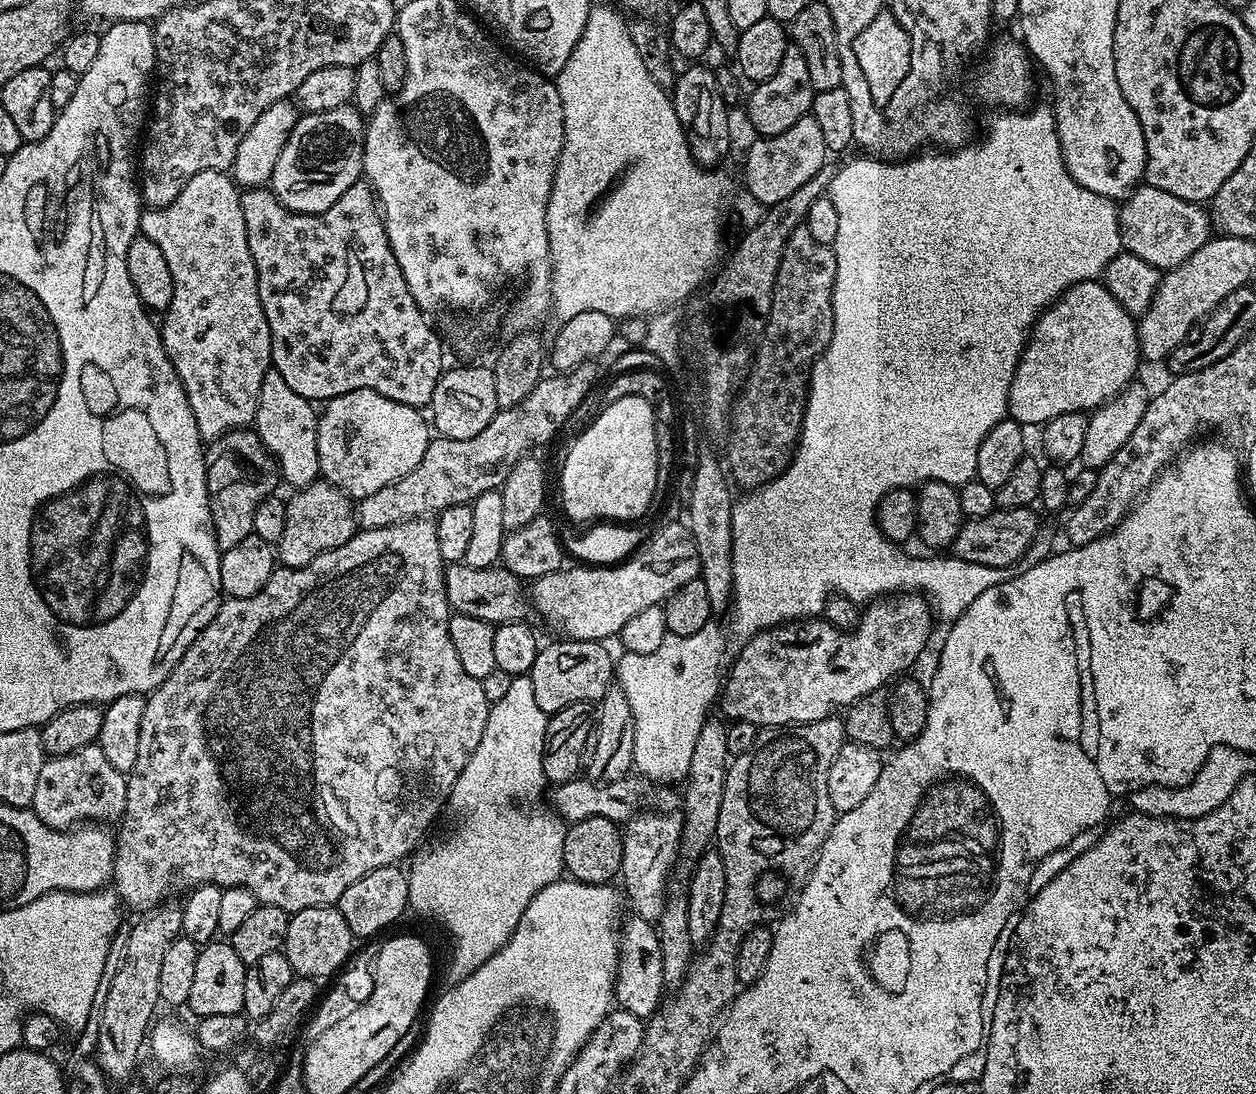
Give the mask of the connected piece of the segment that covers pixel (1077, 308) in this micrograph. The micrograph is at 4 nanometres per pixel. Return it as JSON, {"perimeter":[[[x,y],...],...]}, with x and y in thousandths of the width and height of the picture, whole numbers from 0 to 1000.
{"perimeter":[[[875,255],[850,263],[840,278],[826,291],[818,305],[818,314],[812,325],[803,357],[803,380],[816,389],[830,389],[836,382],[842,382],[842,378],[866,378],[887,364],[897,351],[902,350],[904,344],[901,343],[909,333],[904,298],[905,293],[890,280],[890,272],[887,272]]]}

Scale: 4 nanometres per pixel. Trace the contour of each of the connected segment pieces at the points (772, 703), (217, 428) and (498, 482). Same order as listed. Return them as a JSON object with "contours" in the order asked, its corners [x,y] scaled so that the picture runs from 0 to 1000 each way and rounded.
{"contours":[[[[721,541],[693,549],[686,559],[683,572],[677,578],[665,574],[655,565],[635,567],[611,574],[590,588],[592,590],[587,600],[585,597],[581,613],[576,622],[572,647],[580,654],[580,659],[593,658],[605,665],[623,665],[628,662],[651,660],[674,648],[676,644],[689,634],[701,632],[708,623],[722,615],[720,613],[735,598],[742,581],[742,567],[744,560],[741,551],[729,541]]],[[[161,155],[148,166],[145,177],[142,177],[135,188],[118,190],[111,195],[111,215],[119,218],[119,221],[129,229],[135,242],[135,254],[139,254],[139,272],[135,272],[135,280],[130,286],[127,307],[142,346],[146,350],[154,386],[162,404],[172,402],[189,391],[197,391],[203,385],[205,356],[209,356],[209,346],[217,332],[215,298],[205,269],[192,178],[192,173],[181,156]]],[[[474,332],[462,333],[455,340],[448,342],[436,342],[430,346],[428,353],[419,360],[419,364],[412,371],[408,373],[400,373],[395,378],[395,381],[384,393],[384,397],[377,397],[377,400],[368,400],[359,402],[354,399],[348,398],[342,401],[339,415],[336,415],[336,422],[323,433],[323,437],[317,437],[311,444],[304,444],[301,452],[295,452],[291,457],[283,462],[283,473],[287,484],[303,483],[304,481],[314,481],[317,477],[324,475],[336,475],[344,473],[355,463],[365,463],[365,461],[375,461],[385,450],[393,450],[401,445],[403,437],[408,427],[411,425],[416,417],[421,416],[424,410],[430,410],[436,406],[446,395],[446,390],[455,380],[455,376],[464,367],[475,347]]]]}

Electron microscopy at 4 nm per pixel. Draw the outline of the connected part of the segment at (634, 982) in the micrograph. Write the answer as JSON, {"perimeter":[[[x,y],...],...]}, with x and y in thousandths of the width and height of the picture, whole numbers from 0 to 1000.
{"perimeter":[[[503,835],[496,842],[494,854],[494,881],[490,884],[489,914],[502,927],[515,931],[522,926],[530,910],[527,894],[527,865],[523,846]]]}

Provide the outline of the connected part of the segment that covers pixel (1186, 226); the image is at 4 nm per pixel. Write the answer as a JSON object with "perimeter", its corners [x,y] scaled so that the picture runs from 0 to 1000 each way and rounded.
{"perimeter":[[[913,166],[908,167],[901,173],[900,178],[895,180],[890,190],[892,222],[894,229],[903,232],[906,236],[909,236],[909,239],[916,239],[916,243],[924,247],[938,244],[941,239],[944,239],[944,236],[947,236],[947,232],[951,232],[951,229],[954,229],[962,220],[963,213],[966,211],[967,206],[963,195],[959,191],[958,194],[955,190],[958,189],[955,186],[935,181],[935,177],[928,177],[928,174],[922,174]]]}

